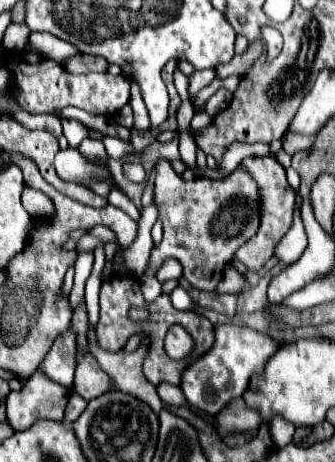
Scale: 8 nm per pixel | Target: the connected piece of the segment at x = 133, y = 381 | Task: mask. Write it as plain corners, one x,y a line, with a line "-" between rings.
87,332
89,334
89,342
91,342
91,354
97,358
97,362
101,364
101,368
113,378
115,386
121,392
127,392
133,398
139,398
141,402
145,402
155,414
161,412
163,402
157,396
155,386
151,386
143,374
143,360
149,352
149,342
143,340
139,344
137,350
127,352
121,350
117,354
105,354
105,350
99,350
99,346
95,346
95,332

